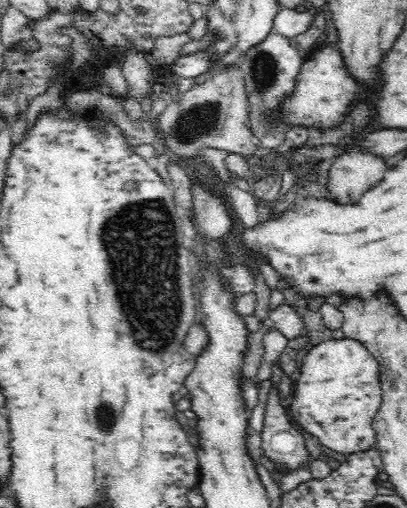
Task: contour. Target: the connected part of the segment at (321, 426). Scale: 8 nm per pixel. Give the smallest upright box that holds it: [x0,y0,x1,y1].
[286,337,380,456]

